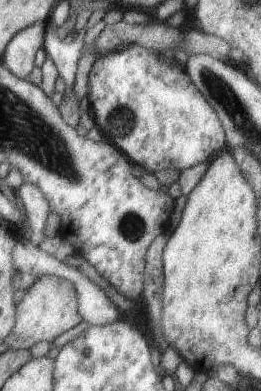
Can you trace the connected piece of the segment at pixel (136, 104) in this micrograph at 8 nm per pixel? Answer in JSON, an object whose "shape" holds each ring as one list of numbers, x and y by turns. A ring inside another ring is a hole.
{"shape":[[129,45,122,51,112,51,96,57,88,74,88,98,90,111,96,125,107,141,112,142,143,171,177,169,183,171,198,163,209,163,223,149,227,148,226,133,216,111,195,87,187,70,179,63,167,63,159,59,156,51,149,51,139,45]]}

